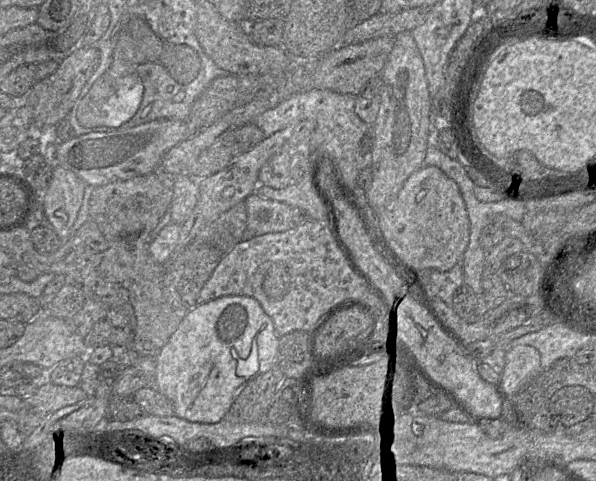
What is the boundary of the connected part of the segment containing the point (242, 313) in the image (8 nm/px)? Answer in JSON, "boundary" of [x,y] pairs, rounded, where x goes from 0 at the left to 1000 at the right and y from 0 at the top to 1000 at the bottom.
{"boundary":[[[374,615],[342,632],[331,632],[326,640],[314,647],[294,690],[287,696],[282,711],[263,738],[257,798],[250,800],[257,800],[270,819],[289,836],[294,865],[324,879],[366,879],[376,869],[394,830],[418,794],[448,773],[460,759],[465,759],[468,703],[470,701],[466,701],[461,688],[456,663],[445,651],[436,630],[423,617]]]}

